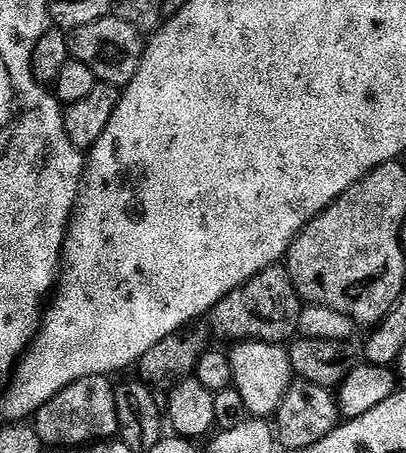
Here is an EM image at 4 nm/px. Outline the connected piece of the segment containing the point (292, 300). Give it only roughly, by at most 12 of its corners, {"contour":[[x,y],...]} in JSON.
{"contour":[[268,266],[213,306],[216,337],[285,344],[302,305]]}

